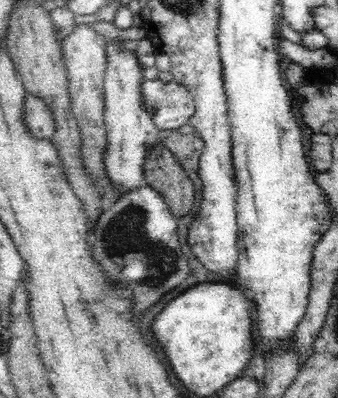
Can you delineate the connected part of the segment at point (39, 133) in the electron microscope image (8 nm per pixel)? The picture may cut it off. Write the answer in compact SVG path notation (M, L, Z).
M28 95L24 105L23 122L28 132L35 139L52 139L56 128L55 118L53 112L49 110L49 105L36 95Z

